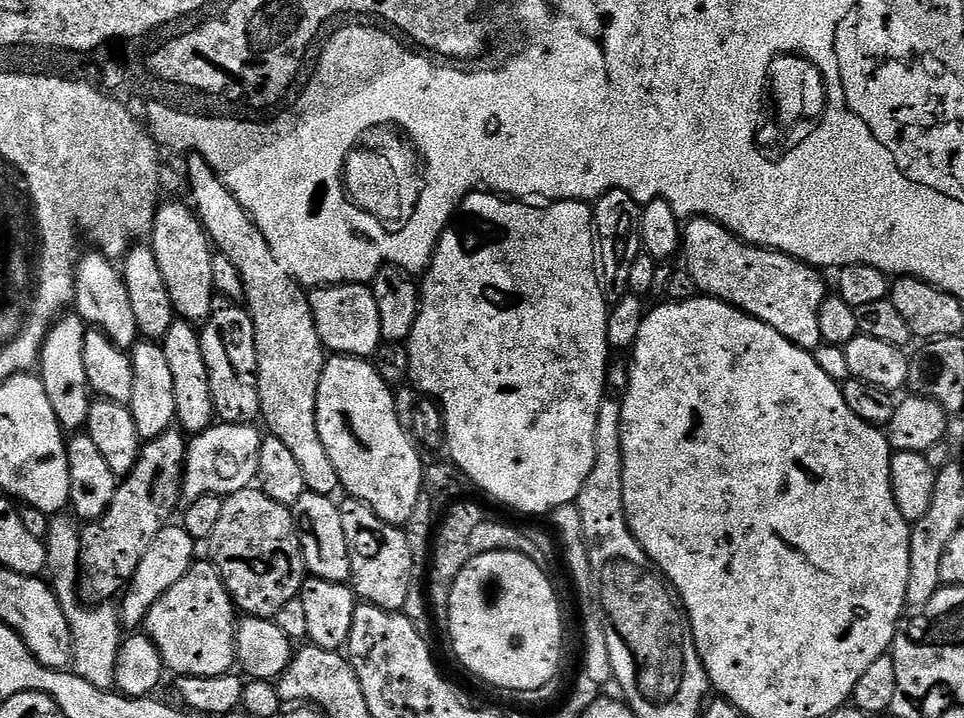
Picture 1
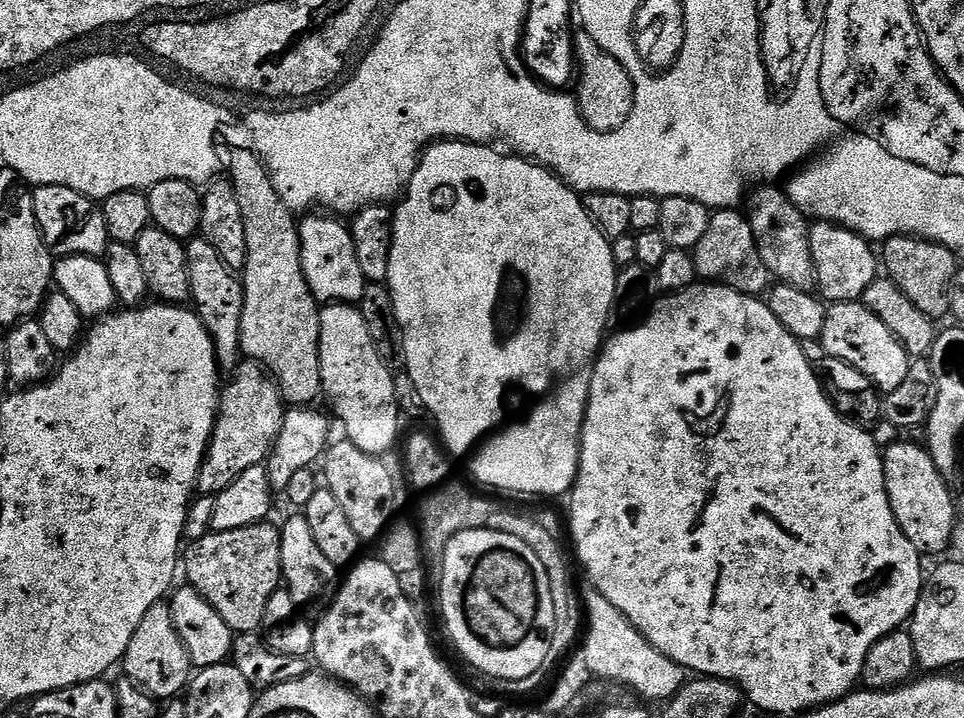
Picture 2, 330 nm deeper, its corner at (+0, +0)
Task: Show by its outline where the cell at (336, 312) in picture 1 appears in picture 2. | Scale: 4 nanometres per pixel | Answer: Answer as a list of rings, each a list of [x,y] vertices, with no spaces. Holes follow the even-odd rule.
[[[308,214],[302,224],[306,275],[312,296],[321,305],[354,304],[363,301],[370,281],[364,277],[358,262],[356,242],[352,239],[349,225],[339,224],[339,219],[328,214]]]

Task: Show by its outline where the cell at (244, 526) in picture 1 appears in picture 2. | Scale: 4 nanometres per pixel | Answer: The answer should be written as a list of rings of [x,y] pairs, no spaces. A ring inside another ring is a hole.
[[[271,531],[262,532],[225,532],[213,534],[202,542],[191,545],[184,554],[182,572],[188,575],[187,583],[199,590],[202,595],[222,614],[222,620],[234,634],[256,634],[265,627],[268,600],[281,587],[284,563],[280,557],[280,540],[272,537]]]

